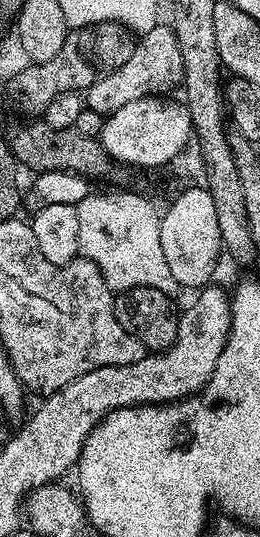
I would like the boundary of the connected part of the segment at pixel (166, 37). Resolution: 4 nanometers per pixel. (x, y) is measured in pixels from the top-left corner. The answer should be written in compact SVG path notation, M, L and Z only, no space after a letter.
M160 23L153 31L142 34L134 42L134 49L129 59L117 71L96 76L95 82L85 90L86 108L104 115L110 115L135 99L152 95L170 94L171 88L182 86L183 56L177 43L177 35L170 24Z

